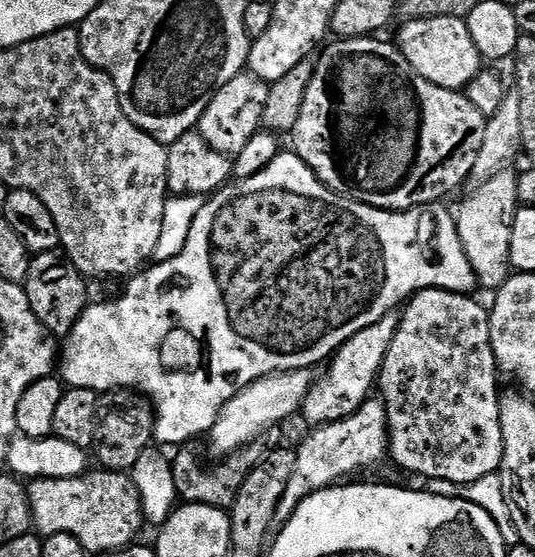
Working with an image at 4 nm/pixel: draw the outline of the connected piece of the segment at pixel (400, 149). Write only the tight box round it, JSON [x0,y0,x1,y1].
[291,38,487,212]

